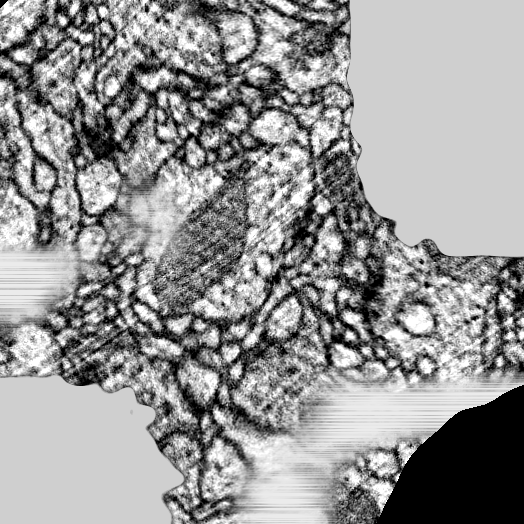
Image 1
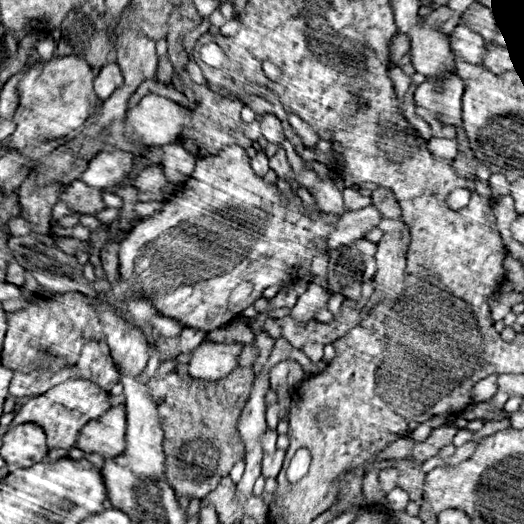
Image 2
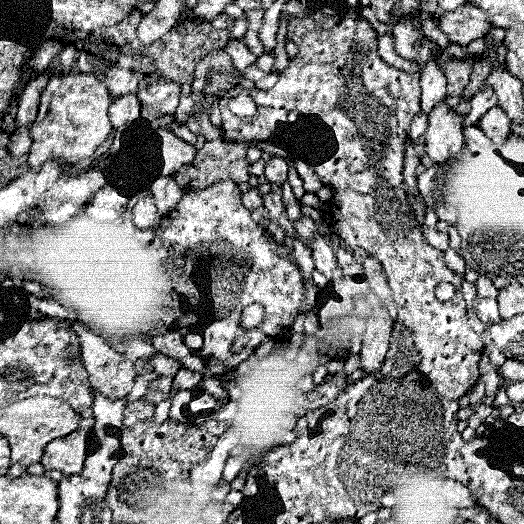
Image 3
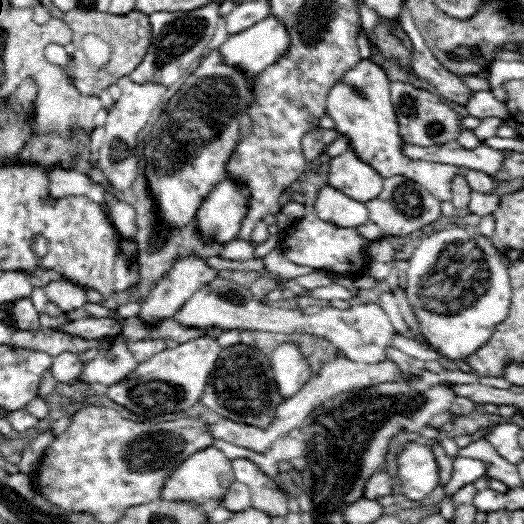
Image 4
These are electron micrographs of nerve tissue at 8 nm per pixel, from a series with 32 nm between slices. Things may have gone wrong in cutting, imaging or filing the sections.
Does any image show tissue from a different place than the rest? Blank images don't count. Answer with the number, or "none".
4

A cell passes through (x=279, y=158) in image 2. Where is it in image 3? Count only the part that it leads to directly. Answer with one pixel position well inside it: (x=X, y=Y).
(x=272, y=201)

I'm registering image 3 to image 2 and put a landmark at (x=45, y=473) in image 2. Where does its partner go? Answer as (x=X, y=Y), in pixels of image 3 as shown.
(x=7, y=486)

